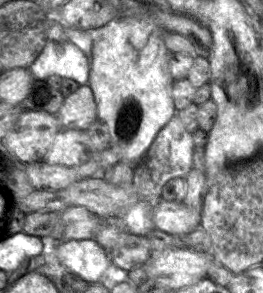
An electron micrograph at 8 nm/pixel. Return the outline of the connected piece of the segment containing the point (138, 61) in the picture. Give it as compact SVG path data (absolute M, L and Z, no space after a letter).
M117 17L102 30L98 40L93 41L88 84L94 94L97 118L109 131L110 146L118 150L120 161L135 166L143 160L158 132L177 113L172 98L174 80L168 69L170 52L163 40L165 31L148 19L130 17Z

